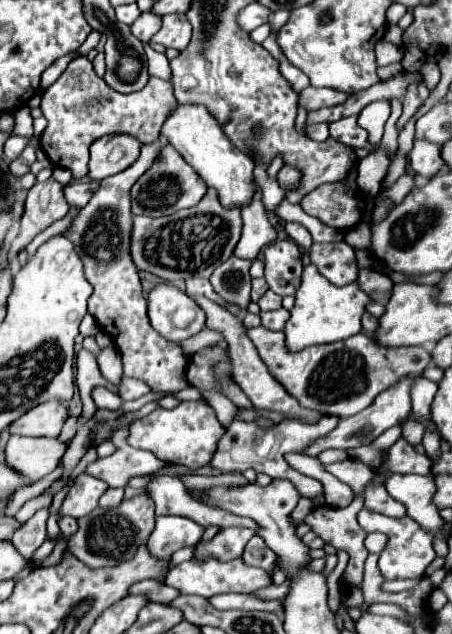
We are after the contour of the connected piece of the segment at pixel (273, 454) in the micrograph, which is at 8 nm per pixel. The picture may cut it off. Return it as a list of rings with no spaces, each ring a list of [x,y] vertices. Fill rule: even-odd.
[[[324,415],[318,423],[300,423],[300,421],[284,421],[282,425],[272,425],[272,427],[260,427],[256,423],[246,423],[238,417],[232,419],[232,423],[226,427],[224,439],[218,441],[218,451],[212,459],[212,467],[222,469],[222,471],[246,471],[246,469],[254,469],[256,473],[266,473],[274,479],[288,479],[302,497],[316,497],[324,493],[324,487],[320,481],[302,475],[290,467],[284,461],[284,453],[288,451],[300,451],[306,445],[310,445],[310,441],[324,437],[324,433],[330,433],[336,425],[338,425],[338,417],[332,415]]]

